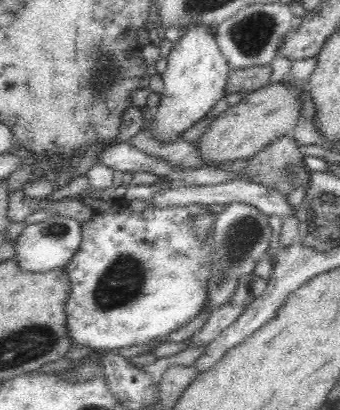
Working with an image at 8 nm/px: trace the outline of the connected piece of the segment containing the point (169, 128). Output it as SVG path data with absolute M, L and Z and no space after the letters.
M188 25L184 34L174 42L167 58L166 71L161 75L163 91L154 99L153 120L148 125L155 138L160 142L177 141L184 130L209 117L212 107L225 96L229 72L228 62L214 33L202 25Z

